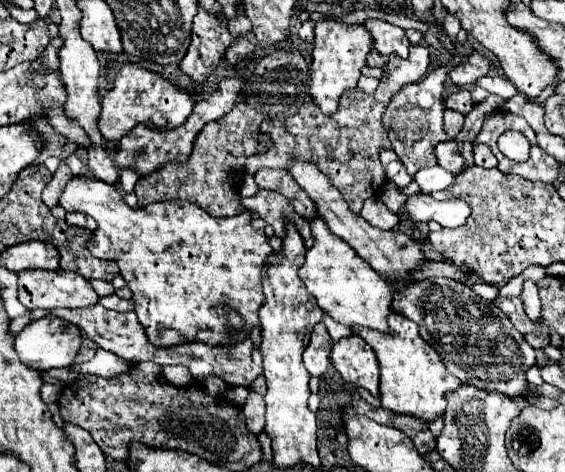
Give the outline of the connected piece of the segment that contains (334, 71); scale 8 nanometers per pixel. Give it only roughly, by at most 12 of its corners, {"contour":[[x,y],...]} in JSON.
{"contour":[[315,24],[309,94],[333,116],[371,50],[365,26]]}

